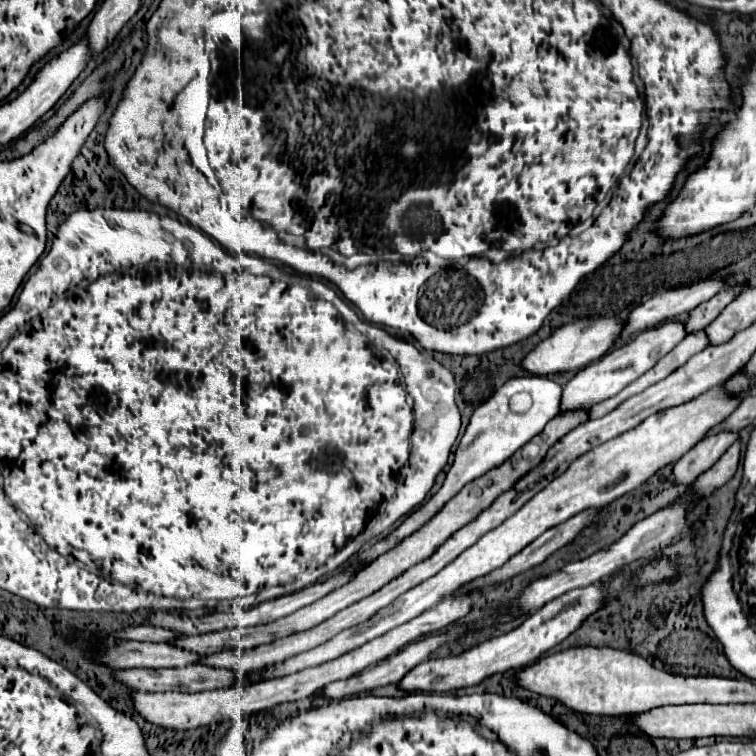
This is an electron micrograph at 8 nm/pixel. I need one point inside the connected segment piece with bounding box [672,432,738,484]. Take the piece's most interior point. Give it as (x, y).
(698, 459)

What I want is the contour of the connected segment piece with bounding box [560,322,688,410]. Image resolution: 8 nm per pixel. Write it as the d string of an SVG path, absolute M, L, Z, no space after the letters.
M664 322L656 328L650 328L648 332L636 334L630 342L622 344L620 348L614 348L598 362L588 364L582 368L564 388L562 394L562 406L560 410L574 410L574 408L592 408L594 404L616 396L624 386L628 386L632 380L642 376L646 370L650 370L664 354L668 354L678 342L684 340L686 328L682 322Z

